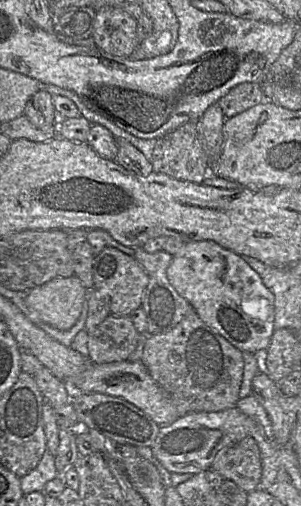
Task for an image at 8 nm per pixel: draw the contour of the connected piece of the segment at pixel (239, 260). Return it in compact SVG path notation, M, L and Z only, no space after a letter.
M211 240L184 243L167 268L167 278L180 296L186 299L200 319L241 352L266 350L274 332L274 297L261 277L243 258Z

